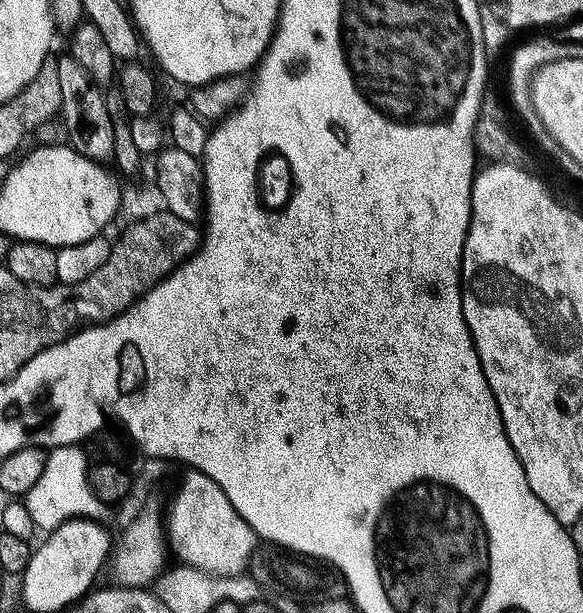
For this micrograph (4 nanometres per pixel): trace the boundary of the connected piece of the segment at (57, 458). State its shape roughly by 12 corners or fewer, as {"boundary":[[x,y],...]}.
{"boundary":[[78,445],[47,452],[40,480],[24,498],[39,530],[104,506],[88,483]]}

